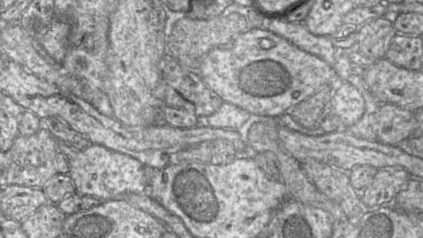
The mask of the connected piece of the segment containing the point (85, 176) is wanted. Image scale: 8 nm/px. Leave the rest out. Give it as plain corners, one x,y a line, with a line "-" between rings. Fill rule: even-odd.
58,140
57,146
70,165
68,175
73,181
75,193
91,196
100,201
120,200
119,198
126,193
147,192
150,171
157,170
145,166
136,158
97,144
90,144
81,151
72,149
66,146
65,142

